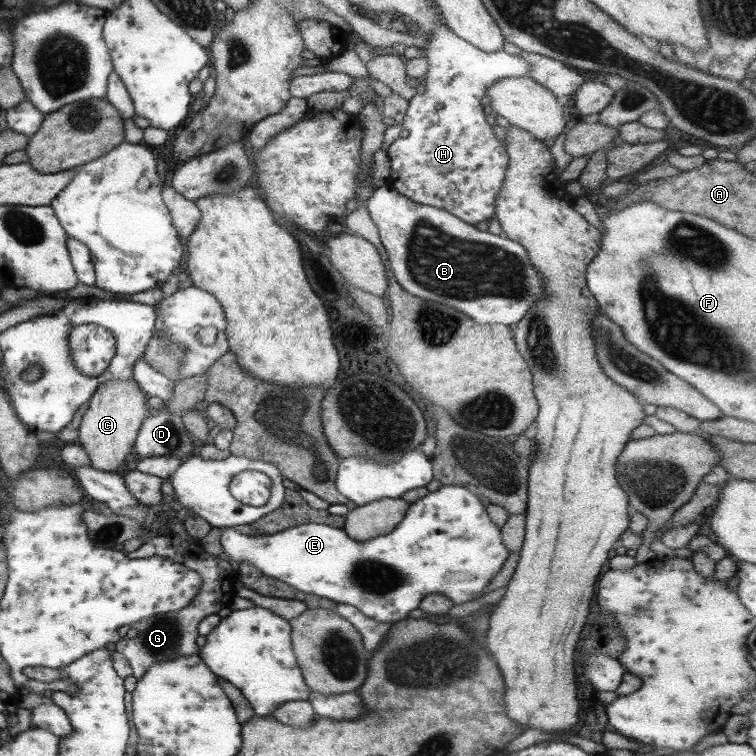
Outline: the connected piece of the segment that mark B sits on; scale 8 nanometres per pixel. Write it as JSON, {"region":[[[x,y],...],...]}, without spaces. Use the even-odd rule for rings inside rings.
{"region":[[[386,186],[378,187],[374,189],[369,200],[366,200],[366,207],[369,213],[369,217],[375,226],[379,240],[381,241],[382,247],[386,252],[386,256],[389,260],[388,267],[392,274],[392,279],[405,290],[411,296],[417,296],[423,300],[435,301],[447,306],[451,306],[455,310],[462,312],[465,316],[468,316],[473,322],[477,324],[503,324],[509,326],[509,324],[517,324],[523,317],[524,314],[531,308],[538,300],[542,300],[545,297],[543,292],[543,282],[541,282],[542,276],[537,274],[534,266],[529,263],[527,258],[527,251],[525,251],[521,244],[508,240],[501,234],[495,236],[495,234],[489,234],[485,232],[479,232],[475,230],[473,226],[461,222],[455,216],[441,210],[440,208],[433,208],[432,206],[425,206],[424,204],[417,204],[412,200],[409,200],[406,196],[395,192],[393,189],[389,189]]]}

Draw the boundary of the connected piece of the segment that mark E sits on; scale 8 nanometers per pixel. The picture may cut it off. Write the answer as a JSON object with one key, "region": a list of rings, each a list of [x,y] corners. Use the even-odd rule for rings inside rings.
{"region":[[[441,486],[441,488],[435,490],[435,492],[429,492],[429,494],[421,494],[415,497],[415,502],[409,506],[401,522],[399,522],[390,533],[374,536],[372,539],[364,540],[363,542],[350,539],[343,529],[331,528],[329,525],[325,524],[307,523],[297,525],[293,528],[287,528],[281,532],[270,533],[269,536],[249,536],[238,532],[238,530],[232,527],[221,527],[219,544],[222,551],[238,564],[241,561],[252,564],[257,570],[265,574],[265,576],[291,586],[293,591],[305,592],[305,594],[312,594],[319,596],[319,598],[327,598],[327,600],[332,600],[339,604],[349,604],[349,606],[353,606],[361,612],[363,616],[367,616],[370,619],[372,618],[377,622],[396,622],[409,618],[407,614],[414,608],[417,608],[421,598],[427,596],[427,594],[443,594],[443,596],[447,596],[453,604],[461,604],[461,602],[467,602],[467,600],[474,600],[474,598],[482,594],[483,588],[485,588],[485,586],[491,582],[491,578],[499,572],[501,564],[507,560],[508,555],[500,537],[500,527],[493,524],[493,521],[488,517],[486,508],[481,506],[479,497],[471,494],[466,488],[459,488],[459,486]]]}

